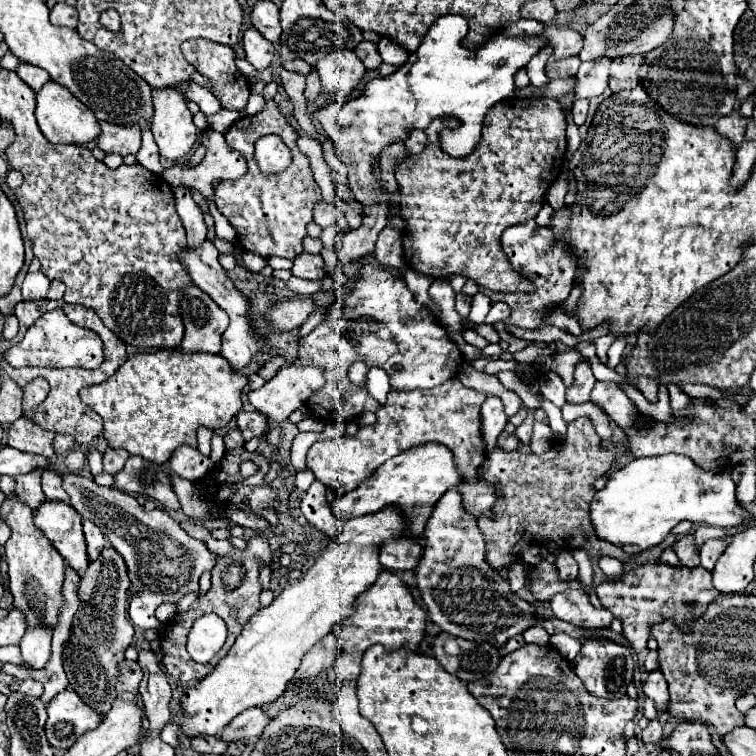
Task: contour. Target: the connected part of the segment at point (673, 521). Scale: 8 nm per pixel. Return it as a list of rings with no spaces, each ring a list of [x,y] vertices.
[[[688,456],[634,458],[628,466],[610,474],[606,488],[592,500],[590,518],[598,538],[620,546],[628,554],[638,554],[658,546],[684,520],[708,526],[744,524],[748,512],[738,504],[734,490],[730,470],[704,470]]]

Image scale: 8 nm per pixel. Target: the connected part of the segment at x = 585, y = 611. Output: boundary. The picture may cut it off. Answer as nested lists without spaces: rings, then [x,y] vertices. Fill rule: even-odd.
[[[568,588],[556,594],[550,606],[554,616],[584,628],[609,627],[614,618],[608,609],[597,610],[592,606],[584,588]]]

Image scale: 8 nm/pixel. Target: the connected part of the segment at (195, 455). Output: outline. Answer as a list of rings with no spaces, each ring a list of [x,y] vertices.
[[[180,446],[172,454],[172,460],[168,462],[168,466],[174,474],[194,482],[194,480],[204,478],[214,468],[214,462],[210,460],[210,456],[204,456],[194,446]]]

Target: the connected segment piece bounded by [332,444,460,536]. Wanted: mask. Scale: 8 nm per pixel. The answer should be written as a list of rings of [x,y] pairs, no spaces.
[[[422,444],[420,448],[410,448],[408,452],[400,452],[392,460],[386,460],[380,468],[376,468],[376,472],[364,484],[340,496],[332,504],[332,512],[336,518],[340,516],[348,520],[362,514],[378,512],[386,504],[394,504],[410,518],[408,536],[420,536],[438,498],[458,482],[460,482],[460,472],[456,468],[452,452],[448,452],[444,444]]]

